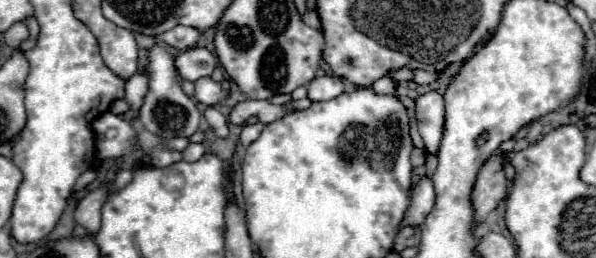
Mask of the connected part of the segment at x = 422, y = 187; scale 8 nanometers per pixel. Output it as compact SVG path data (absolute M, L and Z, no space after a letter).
M420 177L420 181L412 187L412 199L410 199L410 209L406 211L406 217L402 221L402 225L422 225L422 221L426 219L426 215L432 211L436 201L436 193L434 193L434 185L430 177Z

